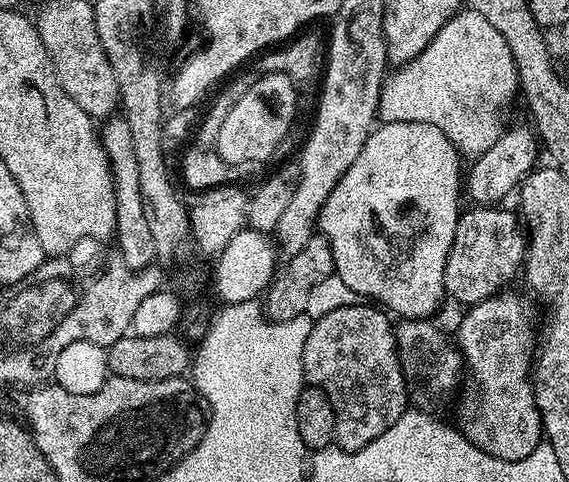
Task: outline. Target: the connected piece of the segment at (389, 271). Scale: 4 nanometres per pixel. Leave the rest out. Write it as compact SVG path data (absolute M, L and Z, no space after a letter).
M385 121L373 128L372 134L366 139L358 159L350 163L346 175L338 179L334 191L326 199L318 218L318 229L325 241L328 242L332 252L332 264L335 276L340 276L340 281L352 293L357 293L357 298L367 299L377 306L383 307L389 314L405 321L422 321L431 318L432 312L440 305L440 300L445 300L444 276L446 275L446 259L450 255L450 247L454 243L454 231L462 212L462 169L460 173L461 154L457 152L450 139L430 123L414 123L413 121Z

